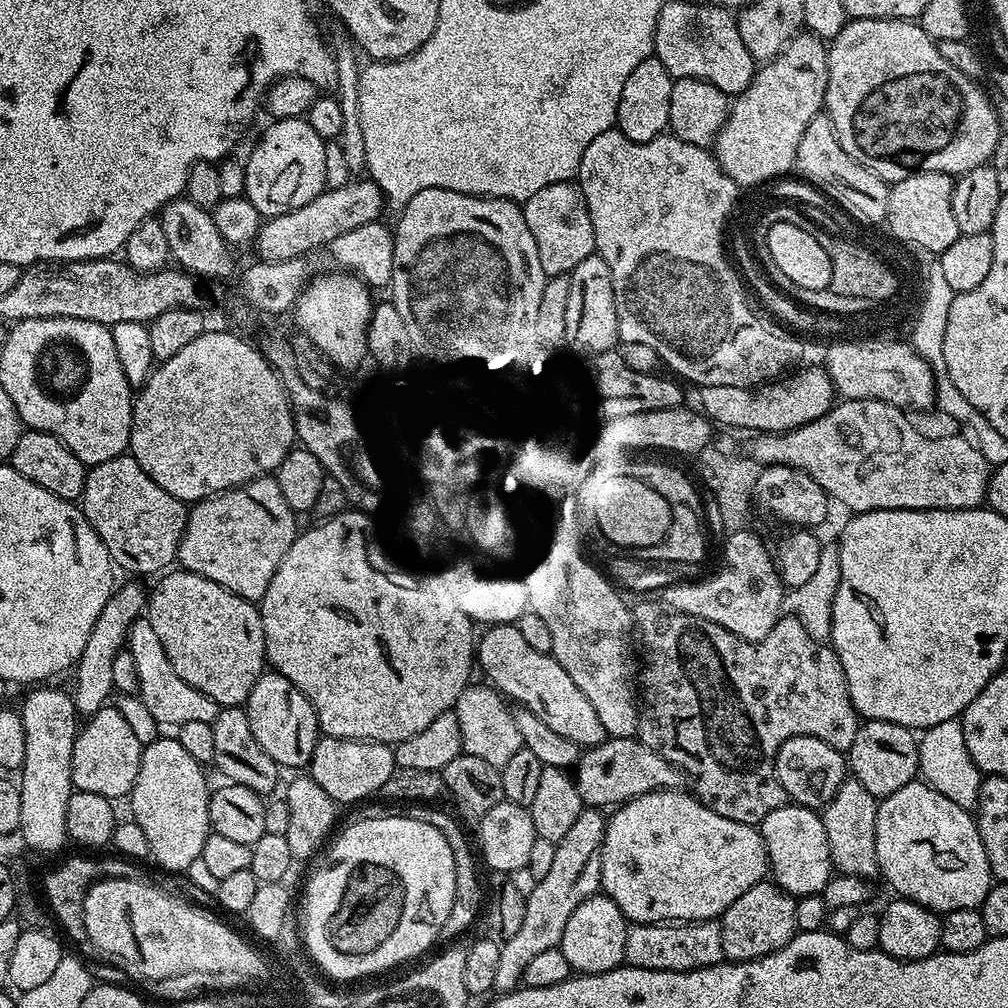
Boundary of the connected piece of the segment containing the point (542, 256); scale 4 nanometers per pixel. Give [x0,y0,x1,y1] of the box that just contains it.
[523,180,596,277]

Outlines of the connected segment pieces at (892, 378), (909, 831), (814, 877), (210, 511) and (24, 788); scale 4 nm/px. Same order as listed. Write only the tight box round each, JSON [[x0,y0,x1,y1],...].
[[826,342,936,412],[876,782,994,914],[758,802,834,898],[176,475,297,602],[18,686,78,852]]

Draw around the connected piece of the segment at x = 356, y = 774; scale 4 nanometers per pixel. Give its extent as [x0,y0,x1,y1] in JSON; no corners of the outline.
[310,735,396,805]

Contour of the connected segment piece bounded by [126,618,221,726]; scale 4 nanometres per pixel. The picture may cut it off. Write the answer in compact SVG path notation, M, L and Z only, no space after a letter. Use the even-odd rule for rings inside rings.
M147 618L132 623L126 641L126 651L134 658L134 667L138 670L138 695L141 702L154 714L157 725L172 724L179 726L186 722L212 723L212 719L220 713L221 707L215 704L206 694L194 690L178 674L174 674L174 666L170 666L170 658L166 658L166 650L162 650L162 641L154 634L154 626L150 626Z

